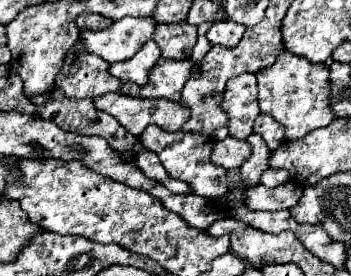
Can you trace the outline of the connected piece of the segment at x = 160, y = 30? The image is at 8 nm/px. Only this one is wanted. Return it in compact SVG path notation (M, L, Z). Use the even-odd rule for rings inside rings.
M179 22L179 24L157 24L153 40L161 48L163 58L185 60L191 56L191 50L197 42L197 26Z

